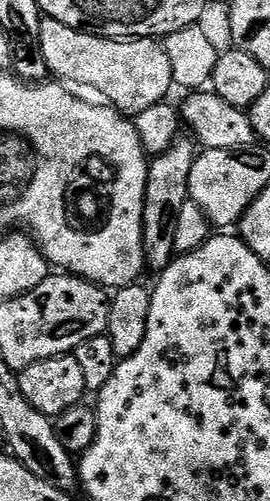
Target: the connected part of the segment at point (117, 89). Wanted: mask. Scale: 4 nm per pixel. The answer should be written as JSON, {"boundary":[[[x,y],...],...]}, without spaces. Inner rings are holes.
{"boundary":[[[44,17],[41,21],[41,53],[47,62],[48,72],[56,80],[66,81],[68,84],[80,83],[83,87],[92,87],[93,90],[100,91],[104,95],[102,98],[110,106],[116,107],[128,117],[139,115],[141,109],[149,109],[149,105],[164,102],[168,98],[167,90],[173,87],[173,69],[169,53],[166,52],[164,44],[155,37],[103,39],[100,35],[78,31],[69,25],[61,25],[61,21]]]}

